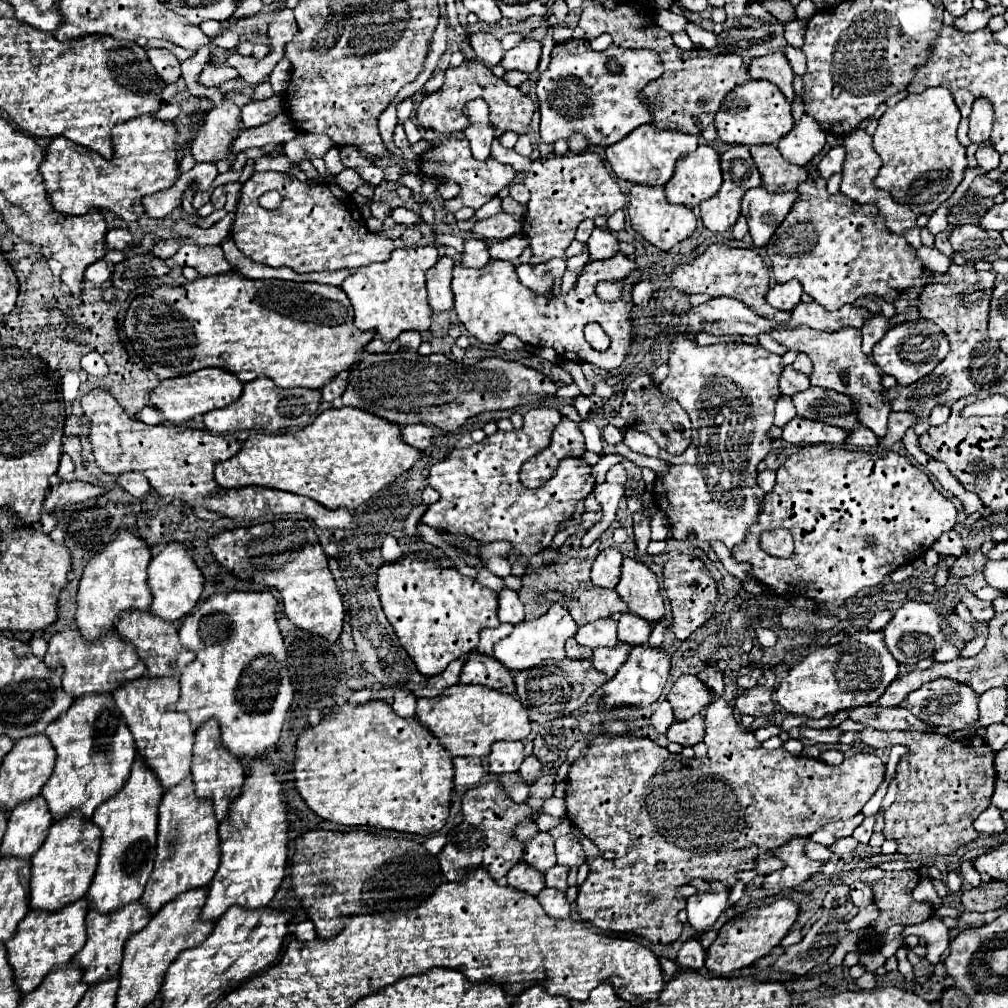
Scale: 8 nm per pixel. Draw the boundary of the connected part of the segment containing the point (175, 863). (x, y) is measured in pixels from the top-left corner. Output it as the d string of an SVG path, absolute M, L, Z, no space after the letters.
M191 776L185 778L179 786L163 794L159 804L159 828L157 828L157 858L155 868L149 876L141 904L157 914L167 902L175 900L179 894L205 888L219 866L219 836L217 820L213 814L211 802L199 800L193 790Z

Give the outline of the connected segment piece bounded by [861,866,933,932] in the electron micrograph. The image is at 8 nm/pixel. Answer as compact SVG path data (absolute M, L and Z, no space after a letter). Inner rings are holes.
M871 866L865 868L861 872L861 880L869 882L873 886L873 894L875 894L875 904L879 906L881 914L879 918L873 922L873 928L877 932L885 932L889 926L893 924L919 924L923 920L927 920L933 914L933 906L929 904L919 904L911 900L911 890L919 884L919 874L917 870L901 870L901 872L885 872L879 866Z

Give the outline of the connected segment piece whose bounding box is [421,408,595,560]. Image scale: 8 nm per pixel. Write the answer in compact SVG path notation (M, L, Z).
M535 408L523 416L523 428L519 430L497 430L483 442L473 442L465 434L447 458L431 464L427 480L441 498L427 508L421 522L439 532L467 534L479 542L509 540L513 546L511 560L519 554L533 556L549 548L557 524L571 518L577 500L585 498L595 486L591 466L581 458L563 458L555 474L535 490L521 484L519 470L523 462L549 446L551 432L559 422L561 414L555 408Z

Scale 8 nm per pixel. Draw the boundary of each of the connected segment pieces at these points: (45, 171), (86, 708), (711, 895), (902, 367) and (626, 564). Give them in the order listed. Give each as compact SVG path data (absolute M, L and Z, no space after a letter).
M151 116L135 118L113 126L113 158L105 160L97 152L79 146L63 136L51 138L41 162L41 176L49 202L59 214L81 216L91 208L111 210L123 220L137 220L143 214L141 198L169 188L179 178L177 144L171 122L161 122Z
M87 694L77 698L67 712L47 726L45 734L57 752L53 774L41 790L53 820L59 822L73 812L81 812L83 820L91 820L93 812L123 788L135 762L135 740L131 738L113 696Z
M709 880L707 886L709 886L709 890L699 890L697 894L689 896L687 906L685 906L687 916L689 916L689 924L697 930L695 936L709 930L715 924L715 920L729 906L731 890L727 888L725 882Z
M917 320L917 322L907 322L905 326L893 326L881 342L873 348L873 360L875 364L885 372L891 374L899 380L899 384L907 386L911 382L917 382L921 376L927 376L949 352L949 342L947 336L939 330L937 326L927 322L927 320Z
M625 558L621 566L621 580L617 594L627 602L629 612L655 624L665 614L663 598L659 592L657 576L639 560Z

